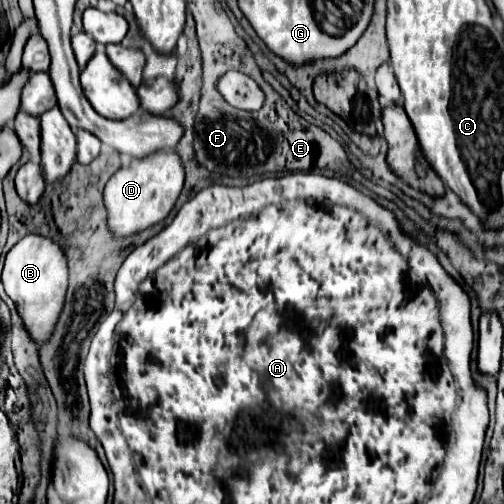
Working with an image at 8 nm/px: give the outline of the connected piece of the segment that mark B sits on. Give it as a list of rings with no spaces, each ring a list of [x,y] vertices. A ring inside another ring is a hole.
[[[26,235],[8,251],[2,269],[2,283],[8,297],[16,303],[18,315],[24,319],[24,327],[32,331],[32,339],[36,339],[40,349],[40,343],[52,335],[52,327],[56,327],[56,319],[60,317],[66,299],[68,267],[62,249],[48,237]]]

